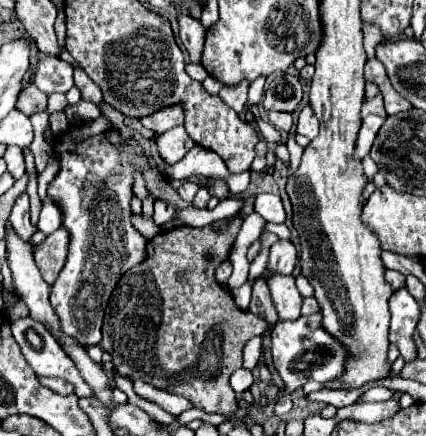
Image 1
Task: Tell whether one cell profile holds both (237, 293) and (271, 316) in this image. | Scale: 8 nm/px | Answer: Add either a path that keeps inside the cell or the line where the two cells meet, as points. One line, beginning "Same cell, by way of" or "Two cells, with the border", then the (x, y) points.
Two cells, with the border (248, 311), (249, 304), (251, 304), (253, 285), (256, 282), (256, 279)

